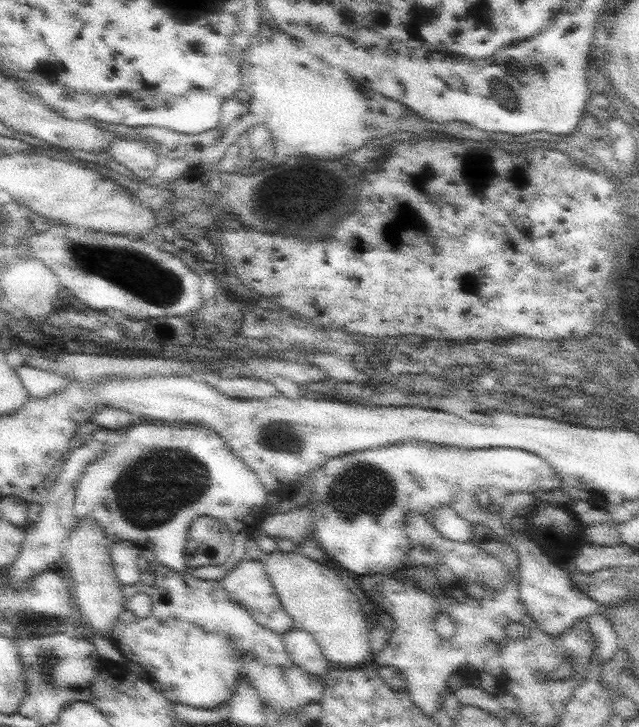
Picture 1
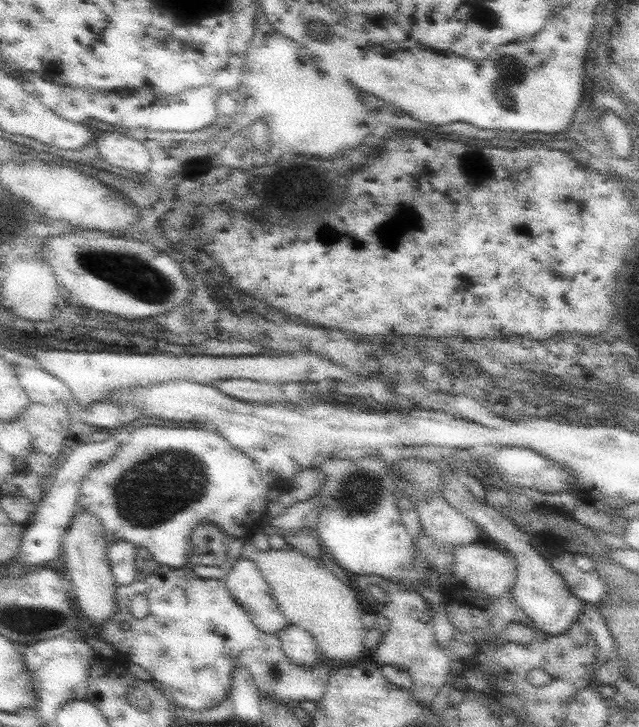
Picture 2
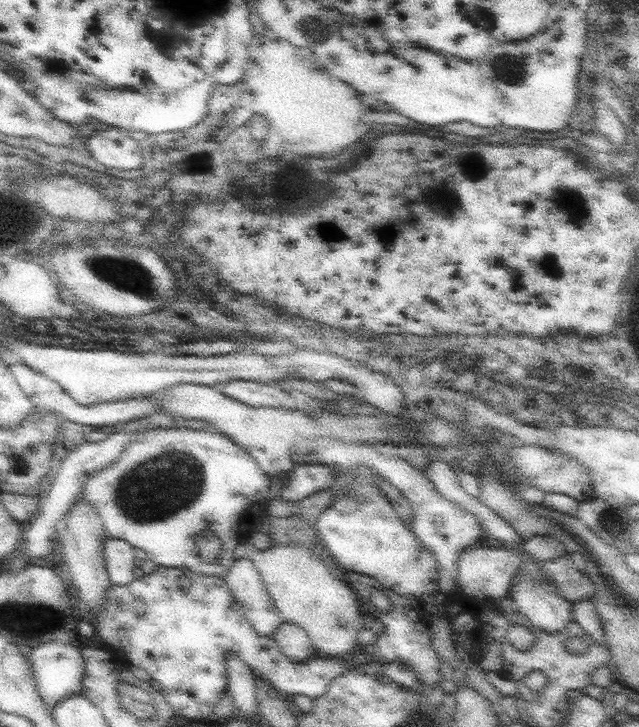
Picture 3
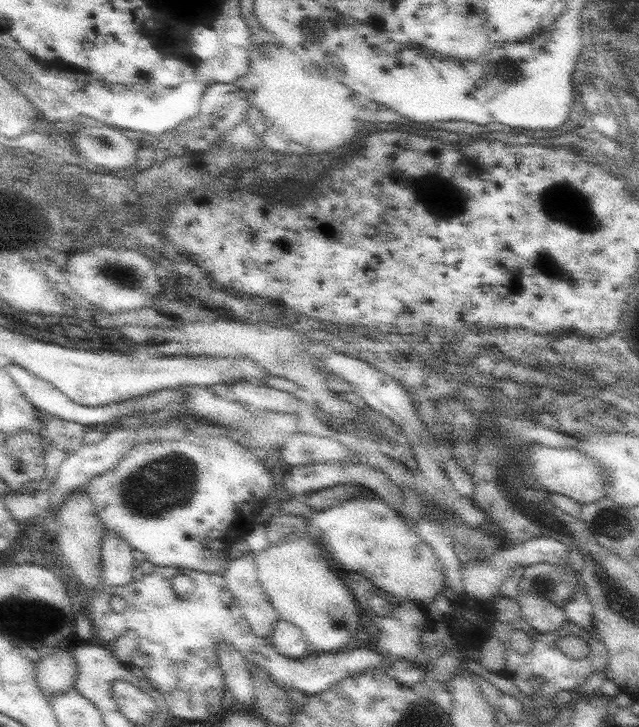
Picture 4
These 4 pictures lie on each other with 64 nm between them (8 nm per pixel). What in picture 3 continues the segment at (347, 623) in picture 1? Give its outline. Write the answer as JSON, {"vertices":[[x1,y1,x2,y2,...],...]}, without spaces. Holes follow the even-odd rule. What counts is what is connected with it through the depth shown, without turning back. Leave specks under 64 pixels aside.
{"vertices":[[281,544,281,546,269,546,267,550,253,550,251,554,247,550,245,556,255,562,257,570,259,570,259,574,261,574,261,578,263,578,263,582,275,602,275,608,281,612,283,620,289,624,301,626,309,634,311,644,319,656,343,660,343,658,351,658,357,652,365,652,363,648,357,650,357,634,363,630,361,614,359,614,361,602,357,602,355,592,343,580,333,576,333,572,311,550,307,550,303,546]]}

